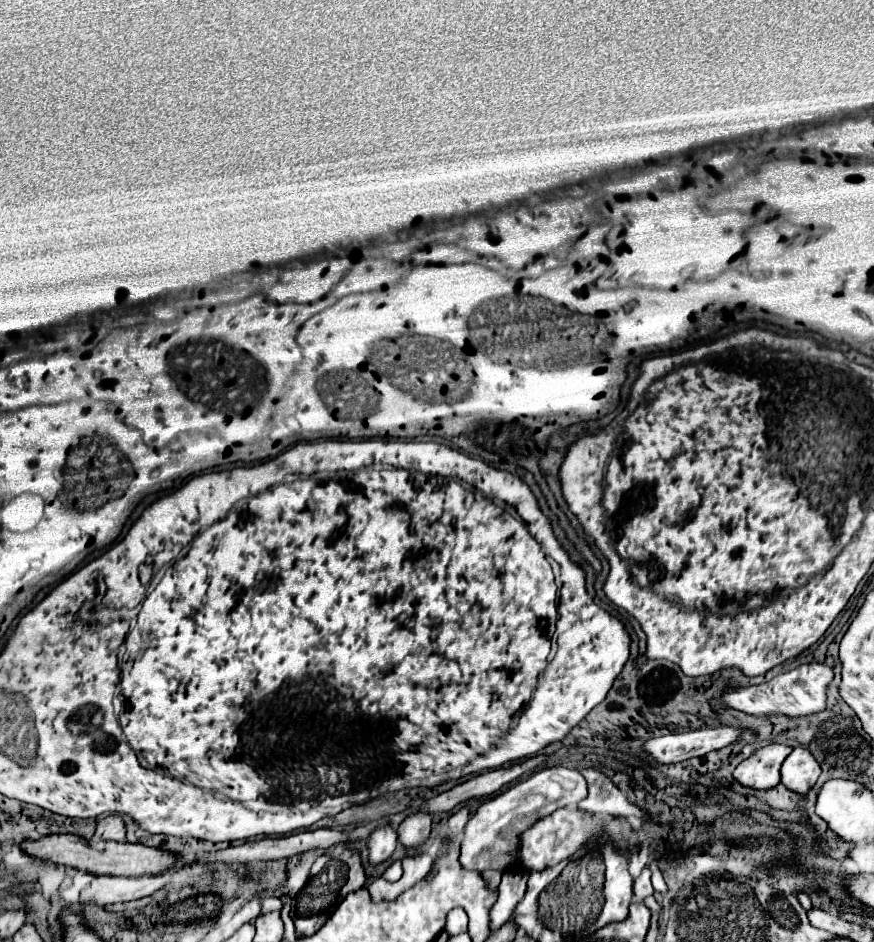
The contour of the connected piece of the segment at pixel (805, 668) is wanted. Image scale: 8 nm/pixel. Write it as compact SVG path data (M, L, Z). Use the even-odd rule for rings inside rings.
M806 663L788 673L778 675L772 681L762 683L762 685L752 685L746 689L730 687L722 695L722 699L712 701L712 707L716 709L720 703L724 703L724 705L730 705L738 711L752 713L752 715L764 715L764 713L786 713L790 717L810 715L810 713L818 713L826 707L826 689L832 679L834 679L834 673L830 667L826 667L822 663Z

